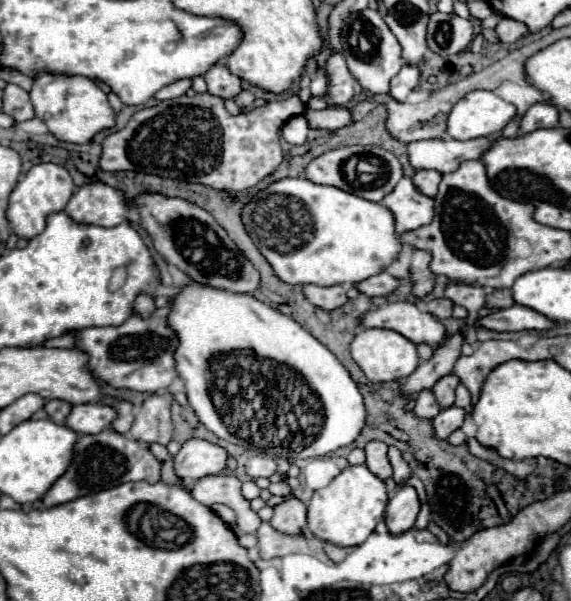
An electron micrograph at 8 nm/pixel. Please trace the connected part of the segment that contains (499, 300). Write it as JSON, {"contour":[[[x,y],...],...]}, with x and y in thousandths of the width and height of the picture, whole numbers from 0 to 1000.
{"contour":[[[862,484],[862,488],[855,488],[855,501],[851,501],[851,507],[879,514],[879,511],[893,511],[893,507],[900,507],[900,501],[897,501],[897,494],[890,494],[890,491],[876,488],[876,484]]]}

